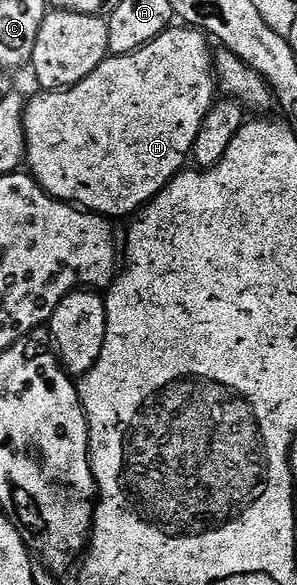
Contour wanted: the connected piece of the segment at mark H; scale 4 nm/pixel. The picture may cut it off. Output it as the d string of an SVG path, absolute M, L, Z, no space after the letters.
M172 27L166 29L156 41L150 41L148 45L141 47L135 53L126 53L120 57L108 56L107 60L102 61L81 83L58 91L36 92L36 97L32 101L28 100L23 110L23 130L27 136L25 165L31 176L49 196L100 214L107 219L127 216L130 218L132 215L138 214L139 210L144 205L148 205L177 174L183 172L192 156L194 141L198 137L202 121L217 101L217 78L213 64L213 48L211 49L210 44L212 45L212 42L207 34L198 29Z

